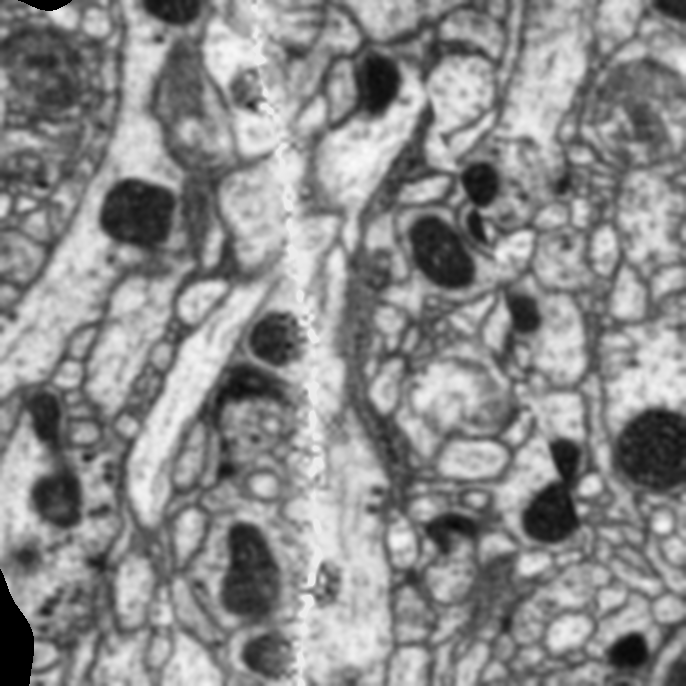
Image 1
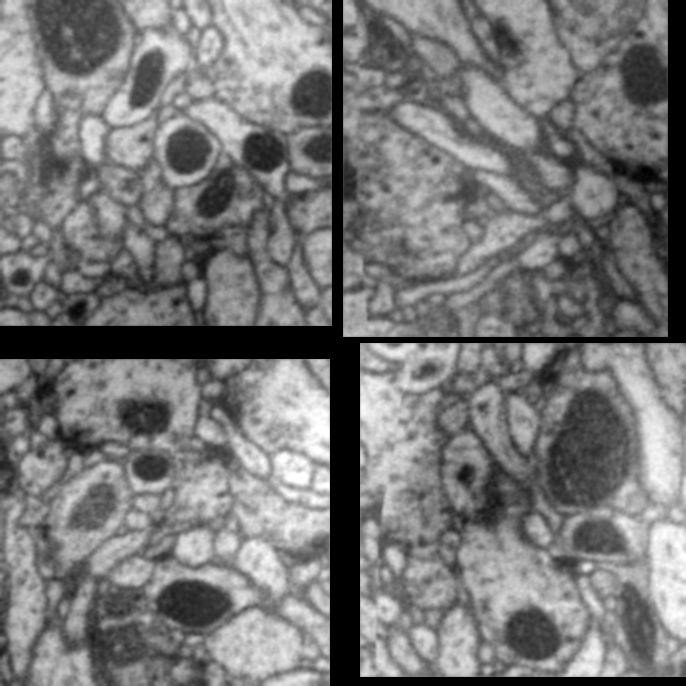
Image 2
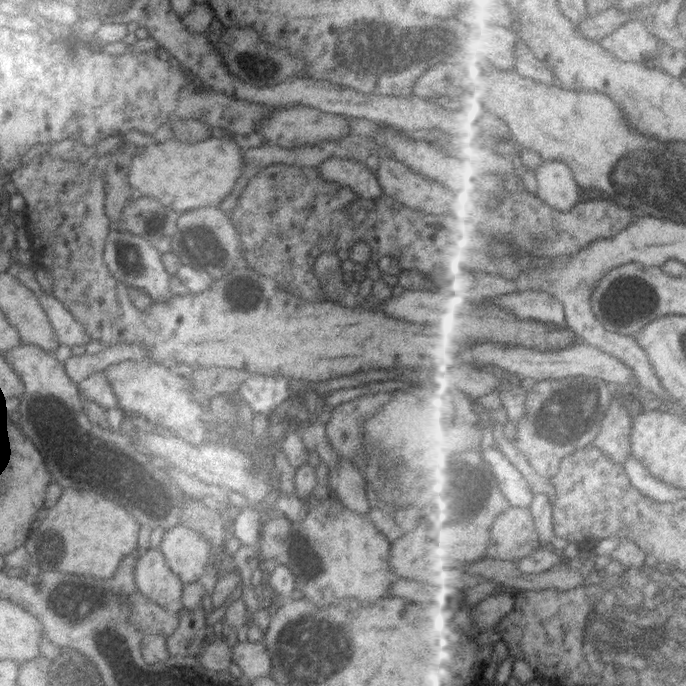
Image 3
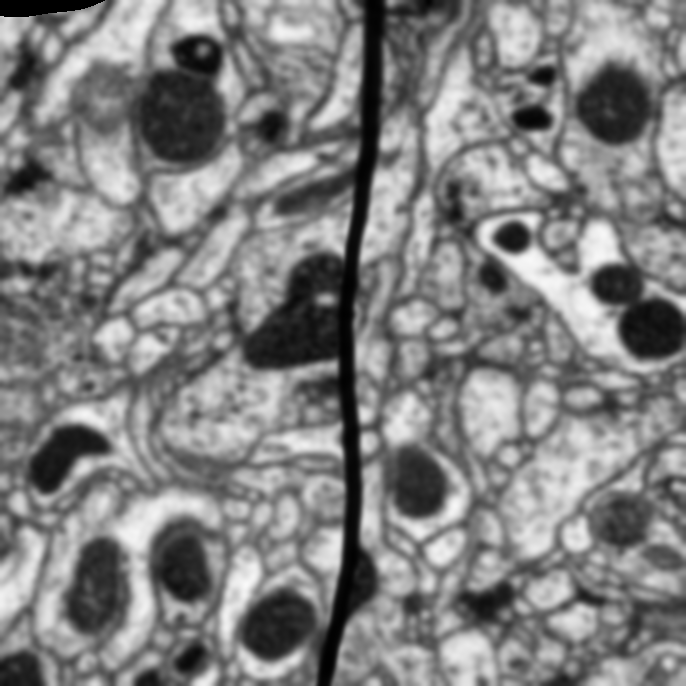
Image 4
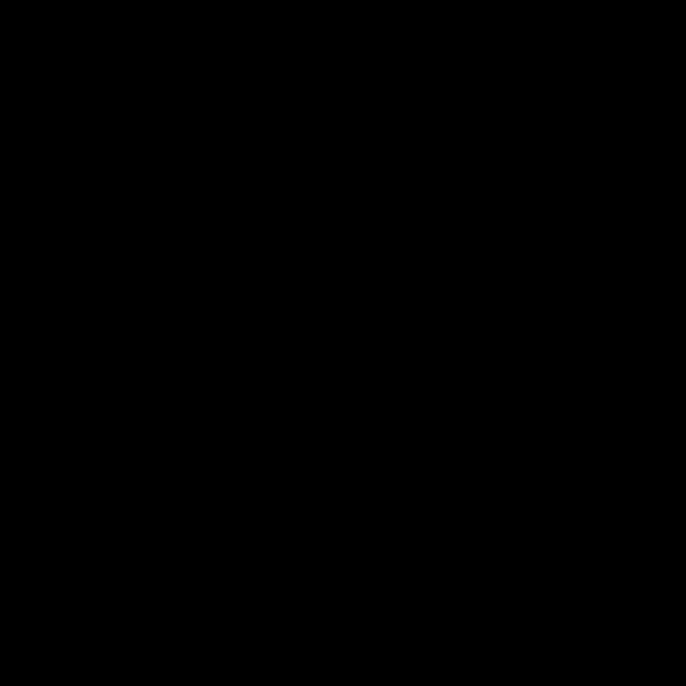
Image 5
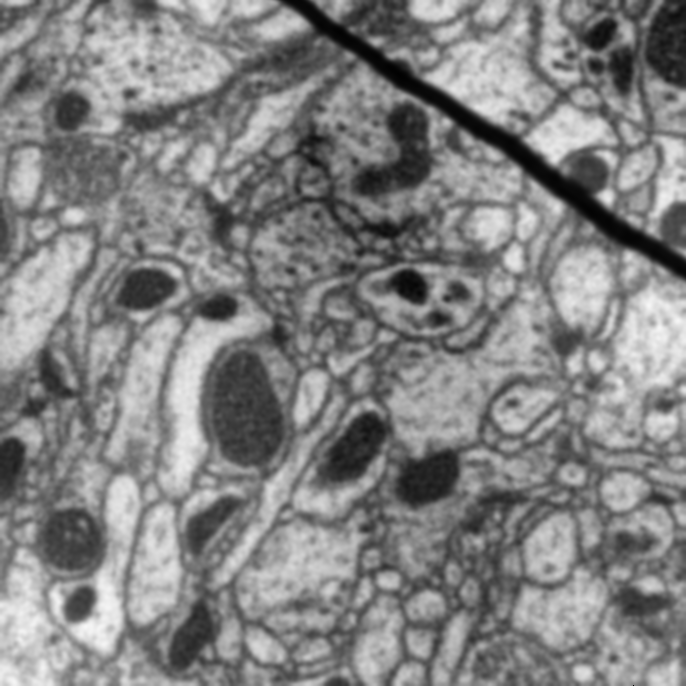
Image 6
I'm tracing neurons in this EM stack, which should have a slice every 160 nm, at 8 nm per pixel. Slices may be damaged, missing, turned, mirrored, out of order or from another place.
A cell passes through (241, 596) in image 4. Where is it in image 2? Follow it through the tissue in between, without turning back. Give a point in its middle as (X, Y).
(524, 423)

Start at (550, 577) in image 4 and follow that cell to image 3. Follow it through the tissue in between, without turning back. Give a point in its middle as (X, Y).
(154, 579)

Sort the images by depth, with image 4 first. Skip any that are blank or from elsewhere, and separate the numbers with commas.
4, 6, 2, 1, 3

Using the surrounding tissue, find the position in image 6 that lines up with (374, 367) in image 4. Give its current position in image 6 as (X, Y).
(468, 267)

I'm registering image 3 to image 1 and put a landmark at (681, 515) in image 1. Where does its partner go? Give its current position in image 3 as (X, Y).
(239, 670)

